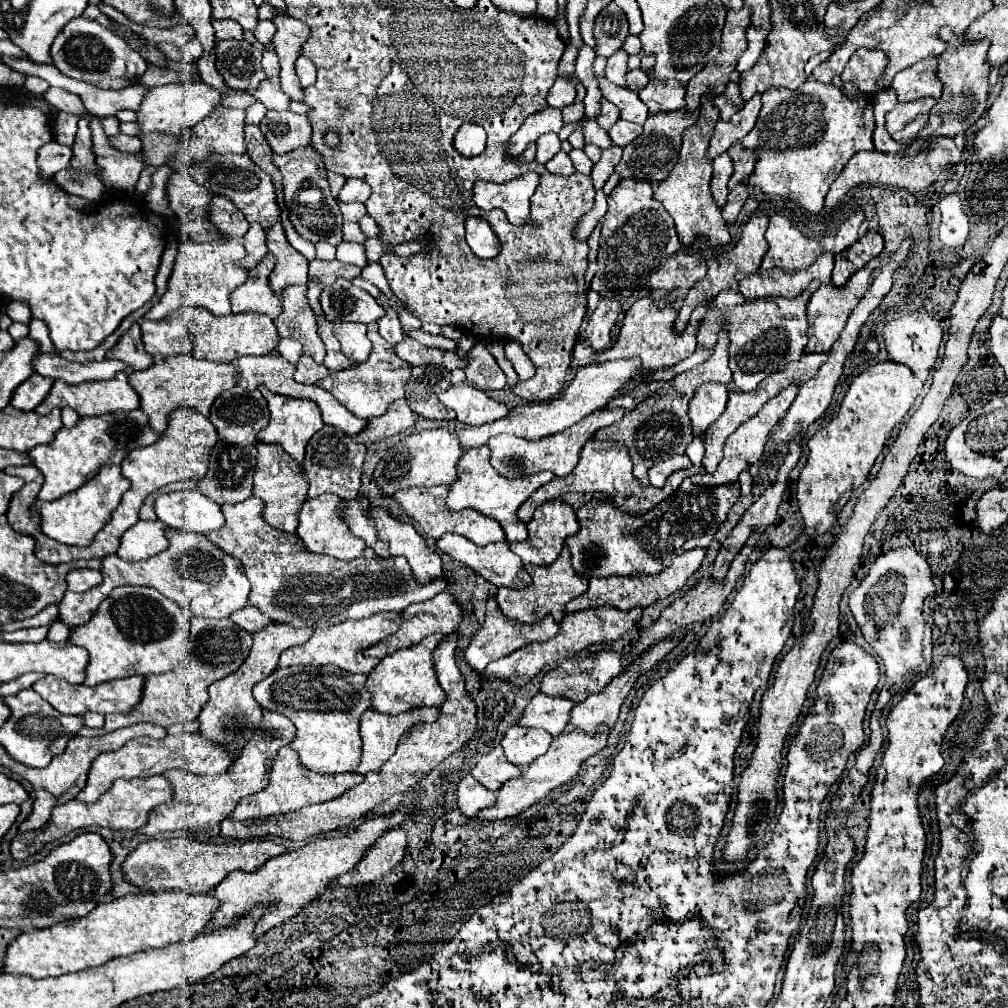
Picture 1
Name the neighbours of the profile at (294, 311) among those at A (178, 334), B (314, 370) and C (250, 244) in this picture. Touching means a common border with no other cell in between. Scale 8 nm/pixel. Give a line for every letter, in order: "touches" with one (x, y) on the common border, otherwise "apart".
A: touches (276, 329)
B: touches (313, 358)
C: apart

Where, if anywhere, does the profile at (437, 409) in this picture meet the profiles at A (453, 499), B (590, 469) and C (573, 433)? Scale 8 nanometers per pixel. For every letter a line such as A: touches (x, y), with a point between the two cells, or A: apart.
A: apart
B: apart
C: apart

